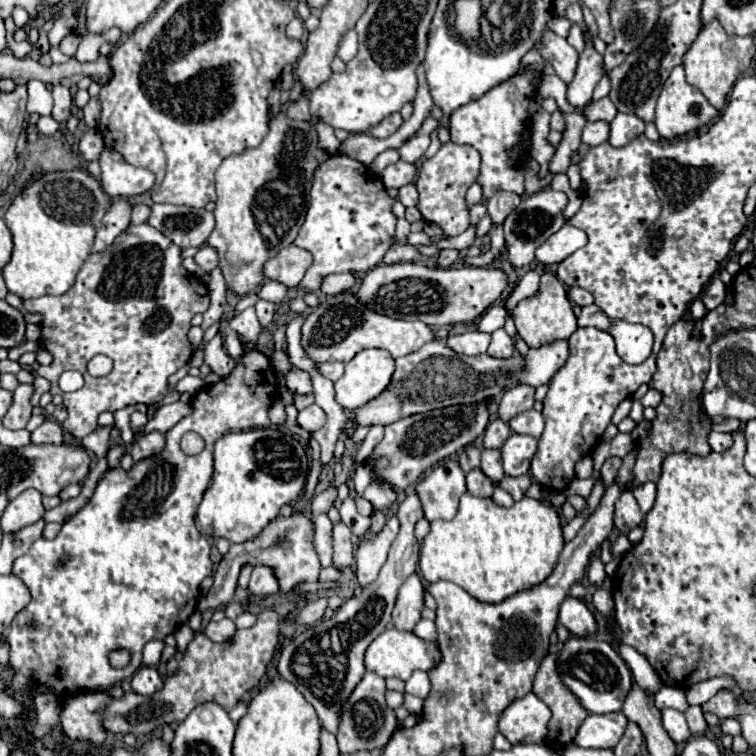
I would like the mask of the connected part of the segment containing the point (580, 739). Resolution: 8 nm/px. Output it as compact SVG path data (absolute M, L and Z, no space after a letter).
M622 712L588 714L578 728L574 744L580 748L614 748L624 734L628 718Z

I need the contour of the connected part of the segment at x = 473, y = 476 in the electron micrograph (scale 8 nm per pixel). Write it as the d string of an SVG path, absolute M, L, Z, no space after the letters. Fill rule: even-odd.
M474 468L472 472L466 474L466 486L468 486L470 494L482 496L482 498L490 498L496 488L492 484L492 480L488 480L488 476L484 476L484 472L480 468Z

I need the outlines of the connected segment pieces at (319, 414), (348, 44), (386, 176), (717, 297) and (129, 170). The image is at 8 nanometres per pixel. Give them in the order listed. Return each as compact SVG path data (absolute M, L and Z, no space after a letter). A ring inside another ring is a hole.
M316 404L304 408L298 412L298 424L308 430L308 432L316 432L320 430L324 424L326 424L326 416L324 416L324 410Z
M348 30L340 44L338 44L338 50L336 50L336 56L342 60L342 62L350 62L354 56L356 56L356 50L358 50L358 42L356 42L356 32L354 30Z
M398 160L396 164L390 164L384 172L382 172L382 184L386 188L400 188L404 184L414 182L416 176L416 164L408 164Z
M714 276L702 296L702 302L706 306L706 310L714 310L718 304L722 304L726 298L726 286L722 284L722 280L718 276Z
M104 148L100 154L100 184L112 198L116 196L138 196L152 188L154 174L146 168L128 164L116 150Z

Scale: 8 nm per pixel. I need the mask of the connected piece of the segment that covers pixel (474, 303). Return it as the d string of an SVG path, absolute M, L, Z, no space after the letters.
M414 262L378 264L368 270L356 296L374 312L400 320L420 320L428 326L454 326L472 322L490 308L508 288L508 274L494 266L450 266L428 268Z

